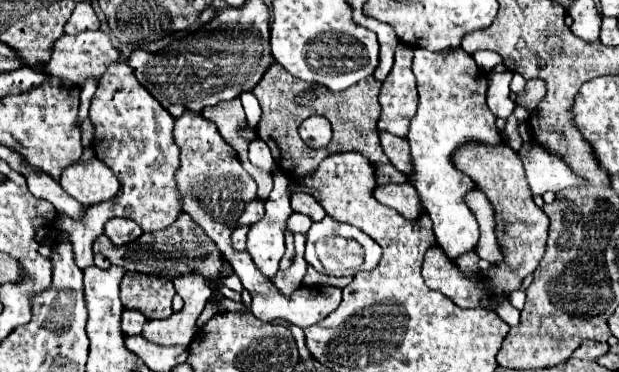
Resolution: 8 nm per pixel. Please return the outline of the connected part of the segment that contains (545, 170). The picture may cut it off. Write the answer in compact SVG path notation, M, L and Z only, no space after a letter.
M536 141L524 143L518 153L526 169L526 181L532 195L544 195L546 191L560 191L572 185L584 185L584 179L578 177L562 159L548 153Z

